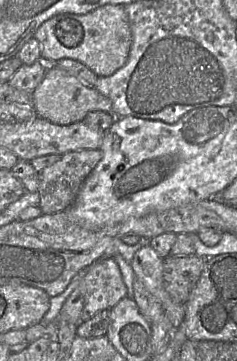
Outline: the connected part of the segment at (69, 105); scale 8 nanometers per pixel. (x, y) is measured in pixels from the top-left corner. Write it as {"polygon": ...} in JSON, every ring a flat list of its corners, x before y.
{"polygon":[[48,64,43,80,33,92,33,108,37,116,58,125,83,121,87,114,94,110,113,113,112,102,109,98,67,71]]}

